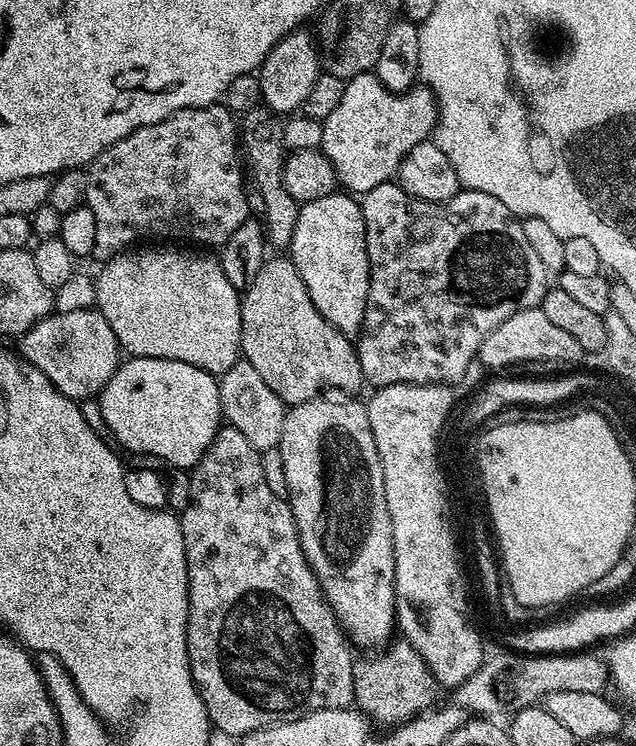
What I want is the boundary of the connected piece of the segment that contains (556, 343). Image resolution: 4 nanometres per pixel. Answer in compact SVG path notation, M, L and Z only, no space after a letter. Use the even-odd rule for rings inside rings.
M538 307L518 310L502 326L494 326L482 342L478 360L488 368L508 368L511 364L572 364L585 356L584 348L578 346L576 339L546 318Z

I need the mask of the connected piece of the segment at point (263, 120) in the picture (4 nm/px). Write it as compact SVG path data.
M266 107L255 108L243 113L238 120L238 144L242 149L243 159L250 169L250 176L256 179L260 187L260 204L264 207L263 228L267 243L274 249L291 249L294 238L294 226L298 226L300 204L290 198L290 190L284 185L284 120L277 113Z

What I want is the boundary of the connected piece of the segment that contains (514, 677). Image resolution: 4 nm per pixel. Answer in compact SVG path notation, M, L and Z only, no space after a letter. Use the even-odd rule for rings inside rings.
M511 650L491 653L490 658L485 659L481 668L474 670L466 682L462 682L457 688L451 689L451 703L461 707L464 712L476 718L511 718L524 708L539 705L545 697L562 690L579 690L582 694L604 694L610 688L608 675L608 662L603 655L595 656L592 650L577 650L563 654L521 654Z

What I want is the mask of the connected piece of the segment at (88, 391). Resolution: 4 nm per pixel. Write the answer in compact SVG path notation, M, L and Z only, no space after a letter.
M96 308L69 312L53 311L51 316L45 316L31 330L19 337L18 344L18 352L23 359L38 366L38 370L42 370L42 374L46 374L50 382L54 382L59 392L77 402L85 402L84 400L90 399L91 396L92 399L99 397L106 382L110 382L110 378L122 363L122 349L118 338L114 330L110 330L110 322L106 322L106 318L102 318L102 314Z

